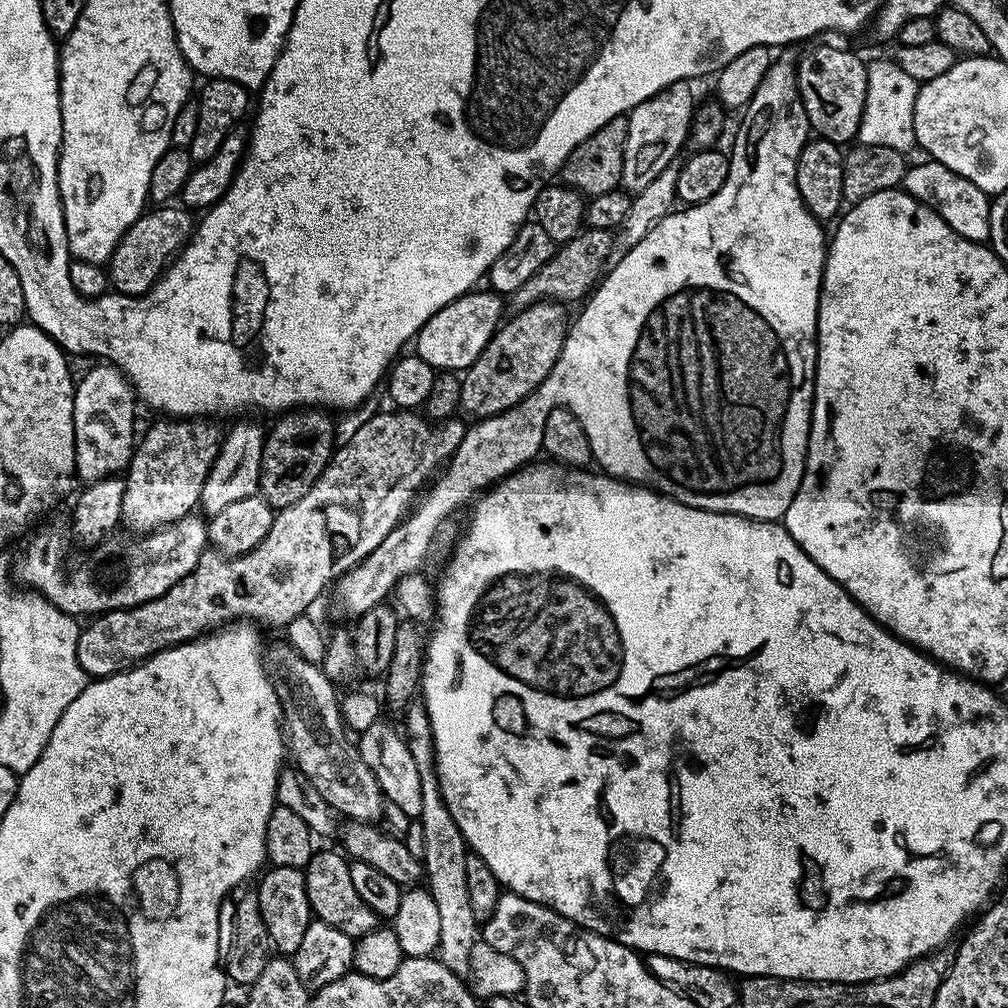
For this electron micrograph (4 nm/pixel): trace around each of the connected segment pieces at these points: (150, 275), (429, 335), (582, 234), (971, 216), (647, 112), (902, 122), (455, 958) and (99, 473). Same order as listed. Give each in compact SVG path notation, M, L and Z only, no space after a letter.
M156 206L145 211L128 227L106 265L108 283L122 296L144 296L156 285L164 269L192 239L194 216L183 206Z
M491 290L480 291L470 291L454 302L442 306L438 314L434 314L420 327L414 337L414 345L416 344L414 352L422 358L422 362L426 362L440 372L460 374L480 357L482 350L488 345L496 329L500 327L506 312L505 301L503 304L500 301L503 299L497 293Z
M585 227L571 241L557 247L554 255L546 262L546 266L542 266L542 270L538 270L527 282L522 282L522 286L517 292L511 293L511 311L513 313L521 312L523 308L530 307L538 300L569 302L568 300L581 299L580 301L583 301L601 279L612 255L613 247L612 232Z
M925 159L925 164L913 163L904 175L903 191L909 192L915 200L922 202L927 208L933 208L950 227L967 238L977 242L987 241L990 237L990 203L989 193L978 190L974 182L954 174L946 166L936 160Z
M688 82L679 84L671 84L666 86L658 94L654 94L650 98L646 98L646 102L642 102L637 108L627 113L628 117L628 133L626 134L626 146L624 147L624 161L622 162L622 184L629 193L635 194L654 182L654 178L658 178L658 174L662 174L662 170L673 167L676 155L681 155L680 147L683 146L684 140L689 139L692 121L694 119L694 107L692 108L692 87Z
M895 59L867 61L866 106L862 110L859 143L870 146L890 146L905 154L917 147L914 134L914 102L918 98L920 84Z
M409 703L402 713L402 719L404 719L402 732L406 737L411 757L418 766L418 775L422 784L422 810L418 823L422 826L423 879L439 911L441 940L438 959L455 976L464 978L469 975L470 952L474 950L474 946L482 936L481 925L474 918L474 910L470 910L470 890L466 890L466 858L470 855L470 849L462 838L462 830L458 830L458 824L454 822L454 818L450 818L450 810L446 810L446 802L440 793L438 777L436 777L436 755L430 730L430 718L423 703Z
M96 362L84 377L74 384L74 454L76 455L76 475L84 482L104 480L107 476L123 473L132 461L134 436L132 440L132 419L136 416L137 397L128 382L128 377L114 364Z

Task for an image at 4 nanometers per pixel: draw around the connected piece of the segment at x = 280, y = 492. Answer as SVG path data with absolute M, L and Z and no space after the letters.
M305 406L283 413L277 419L280 421L267 429L258 492L273 510L298 502L298 498L318 482L322 470L331 460L336 448L336 425L333 417L328 416L331 415L319 406Z

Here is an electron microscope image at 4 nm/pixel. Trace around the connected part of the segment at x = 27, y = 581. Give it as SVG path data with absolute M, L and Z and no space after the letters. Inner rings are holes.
M189 514L183 516L182 519L174 521L172 524L163 524L160 528L155 528L153 532L145 532L143 534L112 534L107 538L100 541L99 544L95 545L91 549L92 552L80 565L77 566L73 572L68 572L68 568L64 565L64 540L60 536L51 536L50 533L44 532L41 536L36 536L28 545L24 548L24 553L21 554L17 560L14 560L14 563L11 565L10 571L14 577L15 583L17 585L23 586L25 589L38 592L41 596L46 597L50 603L54 606L58 606L58 610L62 610L66 616L74 616L77 618L92 618L101 612L109 612L110 610L118 610L119 608L133 608L139 604L145 604L150 602L154 598L158 598L170 588L174 586L174 582L181 580L198 564L198 558L203 554L203 552L209 547L208 543L208 526L203 515L196 516L197 514Z

